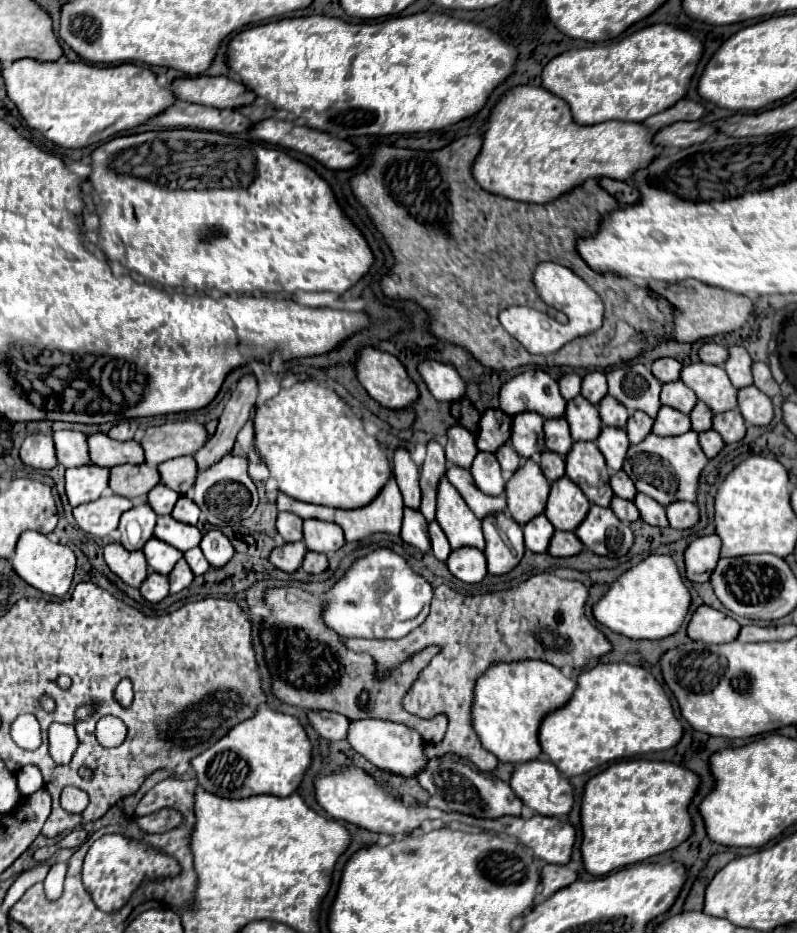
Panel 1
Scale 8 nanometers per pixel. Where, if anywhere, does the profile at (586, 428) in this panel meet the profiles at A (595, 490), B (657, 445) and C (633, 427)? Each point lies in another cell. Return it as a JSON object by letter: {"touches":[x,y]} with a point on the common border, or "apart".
{"A":{"touches":[584,441]},"B":"apart","C":"apart"}

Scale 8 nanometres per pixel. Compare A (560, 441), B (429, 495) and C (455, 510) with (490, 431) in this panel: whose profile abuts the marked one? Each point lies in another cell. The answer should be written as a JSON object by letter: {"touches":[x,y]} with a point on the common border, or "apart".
{"A":"apart","B":"apart","C":"apart"}

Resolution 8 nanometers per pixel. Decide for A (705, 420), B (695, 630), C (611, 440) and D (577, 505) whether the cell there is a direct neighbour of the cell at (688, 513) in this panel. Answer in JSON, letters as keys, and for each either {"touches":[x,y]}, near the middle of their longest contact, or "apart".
{"A":"apart","B":"apart","C":"apart","D":"apart"}

